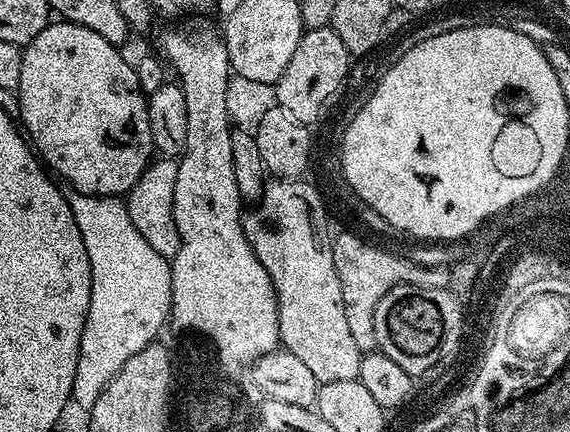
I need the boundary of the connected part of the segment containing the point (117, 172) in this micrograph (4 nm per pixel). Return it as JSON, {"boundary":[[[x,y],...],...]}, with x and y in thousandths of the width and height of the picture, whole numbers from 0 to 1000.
{"boundary":[[[109,46],[91,49],[51,104],[39,109],[32,280],[63,359],[112,424],[118,419],[126,442],[142,449],[223,454],[268,373],[258,220],[240,185],[235,150],[223,146],[209,116],[214,113],[184,93],[184,83]]]}

